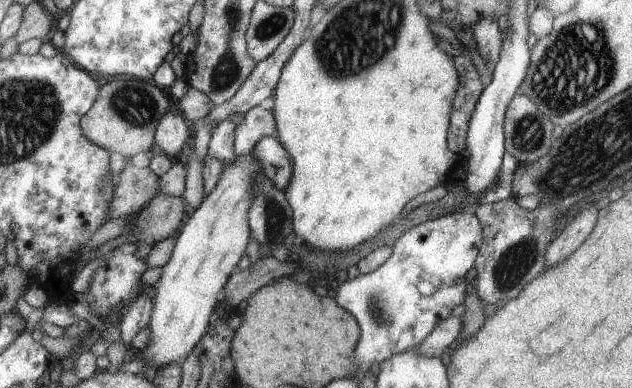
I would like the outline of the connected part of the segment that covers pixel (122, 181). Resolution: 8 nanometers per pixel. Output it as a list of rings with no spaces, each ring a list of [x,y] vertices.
[[[125,165],[110,198],[110,219],[140,211],[158,192],[158,176],[148,166]]]

